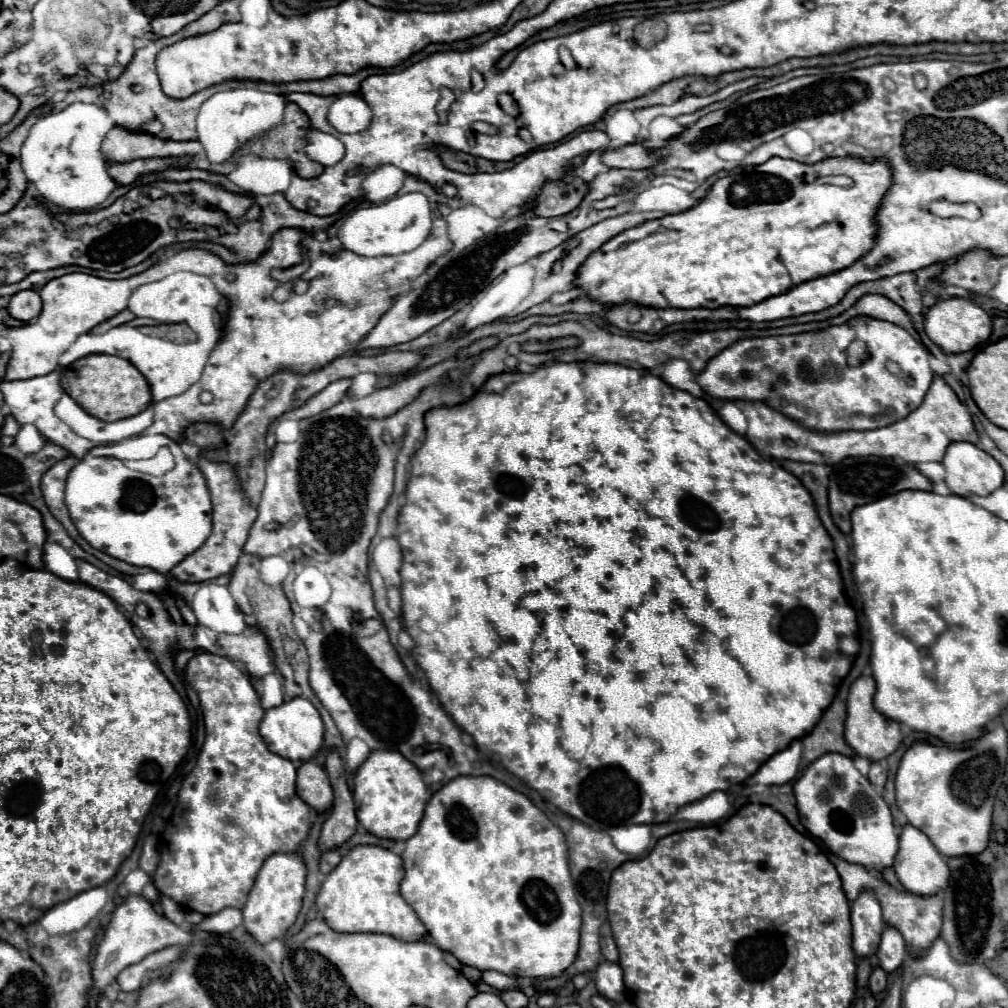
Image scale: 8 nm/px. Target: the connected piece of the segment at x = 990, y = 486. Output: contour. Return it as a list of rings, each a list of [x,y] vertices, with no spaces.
[[[952,443],[946,449],[944,461],[946,485],[954,495],[990,495],[1004,483],[1004,471],[994,457],[972,443]]]

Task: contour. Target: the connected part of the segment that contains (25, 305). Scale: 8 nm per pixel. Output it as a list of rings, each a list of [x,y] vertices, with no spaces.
[[[28,289],[28,291],[20,291],[16,295],[10,297],[10,305],[8,305],[8,313],[22,321],[22,323],[28,323],[32,319],[36,319],[40,315],[40,309],[42,309],[42,299],[36,291]]]

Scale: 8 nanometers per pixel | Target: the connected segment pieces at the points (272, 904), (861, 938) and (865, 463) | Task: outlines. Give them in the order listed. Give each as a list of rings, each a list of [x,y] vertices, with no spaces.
[[[276,853],[268,857],[256,877],[256,883],[252,891],[248,893],[248,901],[242,909],[244,913],[244,931],[252,933],[260,945],[266,945],[274,939],[282,939],[286,931],[294,925],[296,915],[302,907],[302,895],[304,895],[304,879],[306,879],[306,867],[302,863],[302,857],[298,853],[282,855]]]
[[[862,891],[852,903],[852,947],[860,959],[876,953],[876,945],[880,945],[880,929],[884,929],[880,903],[872,891]]]
[[[848,457],[840,461],[832,473],[830,473],[830,511],[836,527],[848,535],[852,531],[850,513],[858,505],[866,505],[872,501],[878,501],[880,497],[888,497],[906,489],[920,489],[920,491],[932,491],[934,483],[924,477],[914,465],[908,465],[900,459],[884,459],[884,457]]]

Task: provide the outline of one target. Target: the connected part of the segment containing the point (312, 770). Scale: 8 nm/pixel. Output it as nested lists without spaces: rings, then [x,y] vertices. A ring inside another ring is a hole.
[[[306,761],[298,767],[296,793],[318,813],[324,813],[332,807],[334,795],[332,795],[332,785],[326,777],[326,771],[312,761]]]

